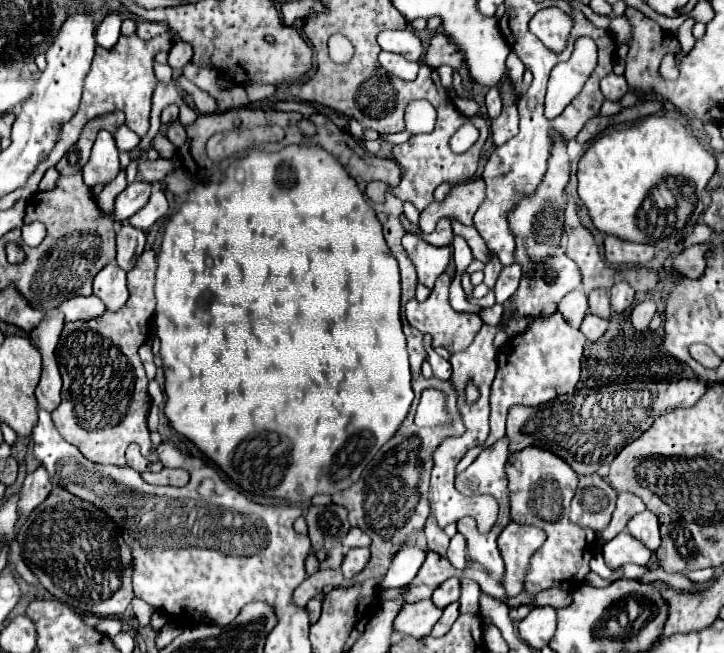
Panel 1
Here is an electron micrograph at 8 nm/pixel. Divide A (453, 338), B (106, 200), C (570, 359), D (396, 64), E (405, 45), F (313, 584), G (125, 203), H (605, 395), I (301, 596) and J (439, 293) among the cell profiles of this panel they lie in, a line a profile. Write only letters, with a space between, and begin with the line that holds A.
A J
B
C
D
E
F I
G
H

